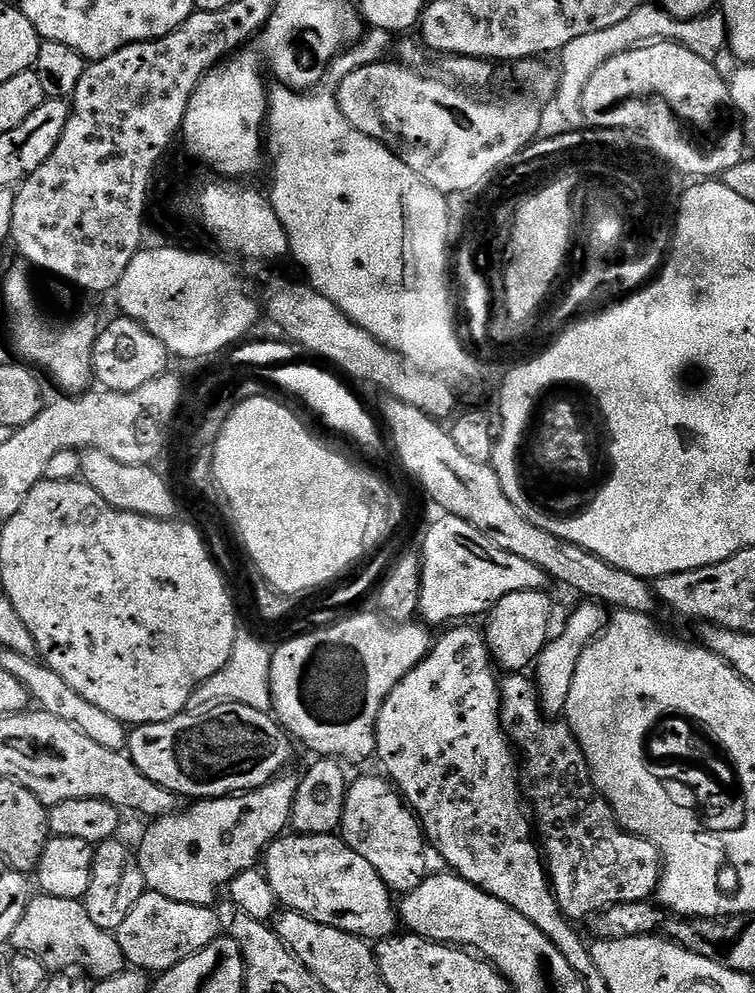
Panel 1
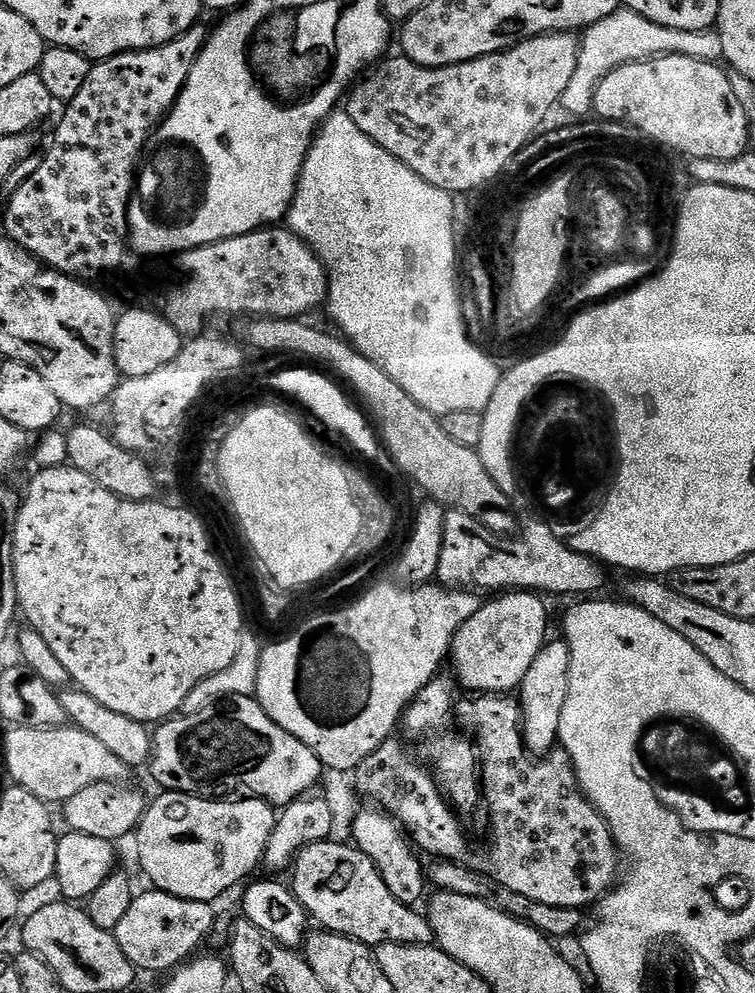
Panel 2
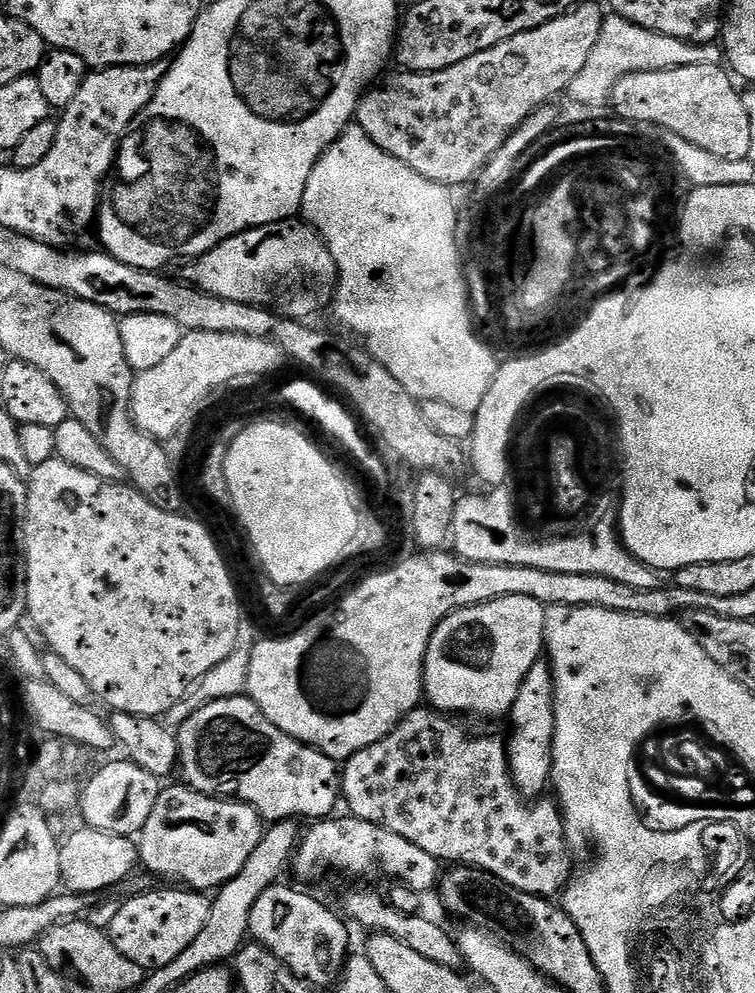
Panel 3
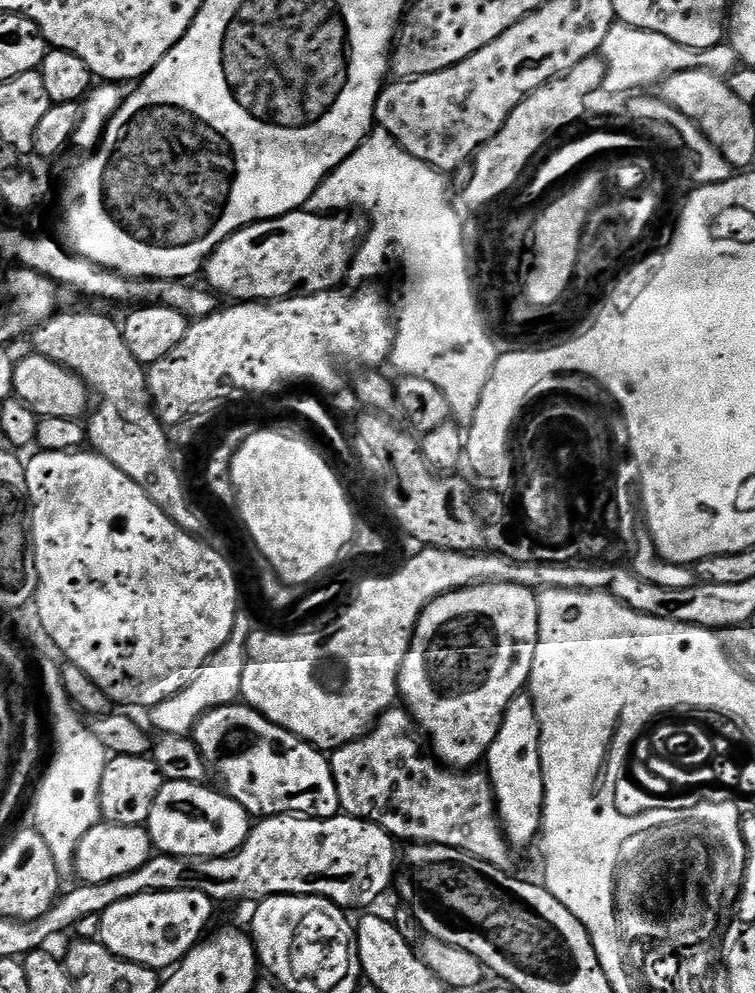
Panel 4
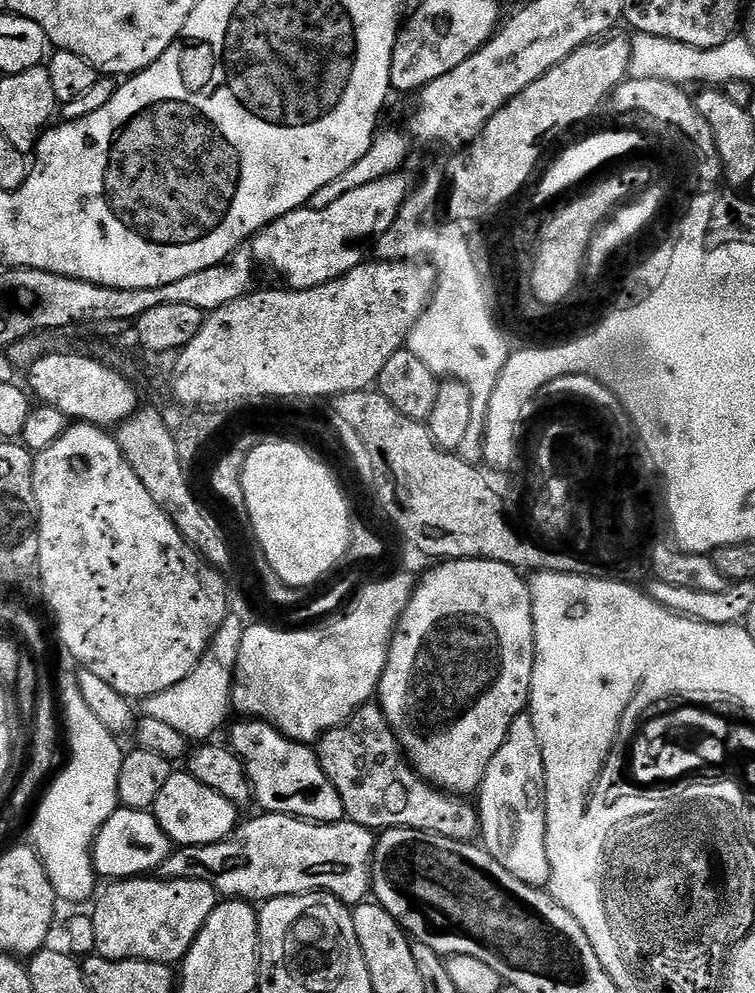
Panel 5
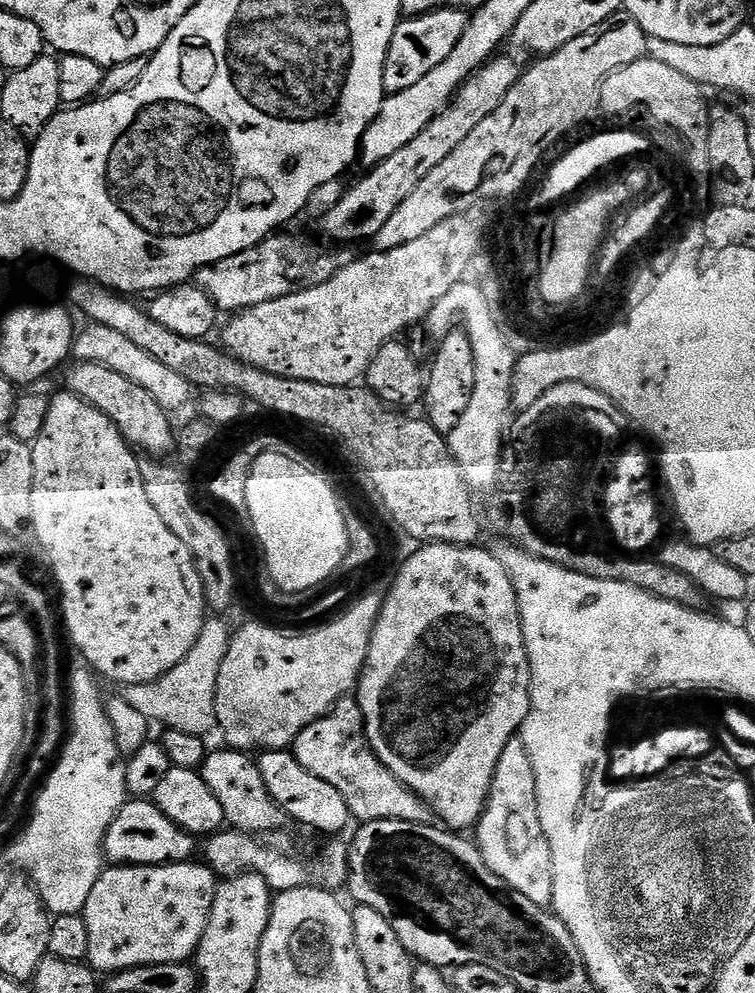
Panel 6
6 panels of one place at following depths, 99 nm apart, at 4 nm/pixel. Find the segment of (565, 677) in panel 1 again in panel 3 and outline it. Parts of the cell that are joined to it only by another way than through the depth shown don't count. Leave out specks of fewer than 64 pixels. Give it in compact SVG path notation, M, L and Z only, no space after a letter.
M540 659L530 666L530 674L514 698L510 713L512 737L507 737L508 768L512 771L512 780L521 796L540 798L545 795L544 787L549 787L552 778L552 749L556 738L556 715L552 707L556 701L556 685L552 683L552 665L547 659Z

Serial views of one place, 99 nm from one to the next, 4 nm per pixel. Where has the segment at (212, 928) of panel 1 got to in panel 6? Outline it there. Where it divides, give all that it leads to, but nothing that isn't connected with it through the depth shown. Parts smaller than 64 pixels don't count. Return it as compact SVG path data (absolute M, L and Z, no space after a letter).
M203 862L117 864L105 867L98 882L94 882L94 890L90 890L90 898L86 898L82 913L90 937L87 963L97 973L111 974L134 966L191 961L202 942L202 934L206 934L217 883L216 873Z

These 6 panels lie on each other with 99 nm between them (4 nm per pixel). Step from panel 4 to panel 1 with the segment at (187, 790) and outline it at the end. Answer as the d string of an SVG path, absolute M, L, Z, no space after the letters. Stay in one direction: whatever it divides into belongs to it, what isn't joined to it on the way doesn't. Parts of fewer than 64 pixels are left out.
M281 774L276 779L271 780L268 784L263 784L261 788L254 792L245 792L235 796L222 796L218 800L197 800L189 803L189 808L181 807L179 810L169 814L169 816L161 816L153 819L152 824L144 832L144 837L140 840L140 848L138 847L138 855L140 865L142 866L142 874L144 875L144 883L149 889L158 894L162 894L166 898L174 898L174 902L190 902L191 904L207 904L209 906L217 903L218 897L221 895L220 887L231 885L235 876L242 874L248 868L256 868L258 861L263 857L268 845L281 835L289 827L292 818L292 807L294 806L294 794L296 793L297 777L289 774Z

